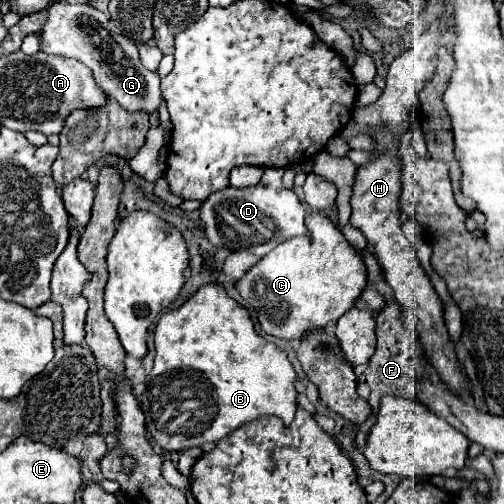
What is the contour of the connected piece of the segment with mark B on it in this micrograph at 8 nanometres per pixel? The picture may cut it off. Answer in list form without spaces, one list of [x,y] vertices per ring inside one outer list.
[[[206,284],[202,286],[200,290],[196,290],[180,308],[176,310],[170,310],[166,314],[162,314],[162,318],[158,320],[156,324],[156,330],[154,330],[154,348],[156,348],[156,356],[154,356],[154,366],[150,370],[150,374],[146,376],[146,388],[148,388],[148,396],[142,396],[140,398],[140,404],[142,404],[142,412],[144,412],[144,418],[146,418],[146,428],[150,432],[150,436],[162,446],[164,452],[172,452],[172,450],[186,450],[186,448],[192,448],[192,446],[200,446],[202,442],[218,442],[220,438],[224,438],[226,434],[230,434],[234,428],[238,428],[240,424],[248,422],[248,420],[254,420],[258,416],[264,416],[264,414],[274,414],[278,418],[282,418],[282,422],[288,426],[294,418],[294,412],[296,412],[296,390],[294,390],[294,384],[292,380],[296,378],[294,374],[294,368],[292,364],[288,362],[286,358],[286,352],[274,348],[274,344],[270,344],[268,340],[264,340],[262,336],[256,334],[254,330],[254,324],[252,324],[252,318],[250,318],[250,312],[240,306],[236,300],[232,300],[228,296],[228,292],[224,290],[224,286],[220,284]]]

